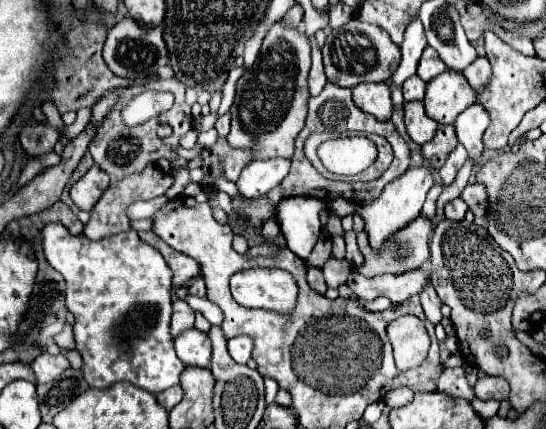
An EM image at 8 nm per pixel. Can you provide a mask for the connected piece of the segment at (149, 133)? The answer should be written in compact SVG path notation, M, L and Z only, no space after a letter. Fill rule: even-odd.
M153 80L149 84L143 84L143 86L131 86L131 88L121 88L121 94L119 94L119 100L115 104L115 108L105 116L105 120L99 124L97 128L97 134L93 136L93 140L89 142L89 152L95 160L95 164L105 170L113 180L121 180L125 176L131 176L131 174L137 174L137 172L143 172L147 168L147 164L153 164L161 158L167 158L167 160L177 160L177 152L175 148L179 148L179 140L191 130L191 122L193 122L193 116L191 116L191 106L185 102L185 86L177 80ZM143 90L169 90L173 96L175 96L175 104L171 110L167 110L165 114L157 116L157 118L151 118L147 120L145 124L139 124L139 126L133 126L133 128L127 128L125 124L121 124L121 118L119 118L119 112L121 112L121 106L137 92L143 92Z

